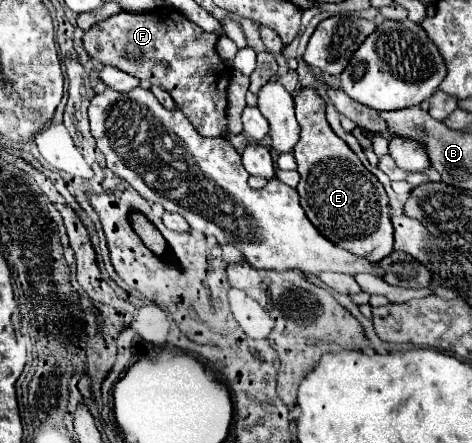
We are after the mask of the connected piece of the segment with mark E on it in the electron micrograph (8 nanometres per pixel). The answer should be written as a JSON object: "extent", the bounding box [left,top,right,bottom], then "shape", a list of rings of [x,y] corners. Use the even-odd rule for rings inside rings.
{"extent":[292,90,394,264],"shape":[[[296,90],[294,102],[296,118],[302,128],[300,140],[292,150],[300,174],[296,190],[308,220],[332,244],[346,248],[370,264],[378,264],[392,252],[394,244],[394,228],[390,222],[390,206],[384,186],[362,166],[350,146],[334,134],[324,116],[324,102],[316,90]]]}

